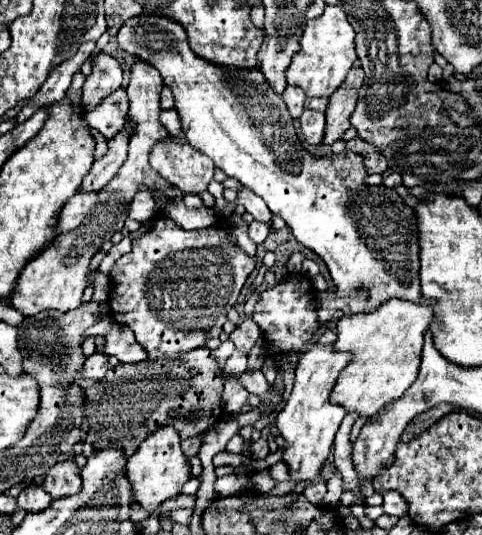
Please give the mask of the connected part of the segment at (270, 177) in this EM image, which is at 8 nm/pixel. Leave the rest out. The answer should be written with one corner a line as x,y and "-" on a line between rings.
134,16
126,20
118,32
118,44
124,52
136,56
138,60
154,66
160,72
164,84
174,94
174,108
180,116
182,132
186,134
188,142
202,154
210,156
214,164
226,172
226,176
236,178
248,190
258,194
268,204
272,214
284,218
294,238
326,262
336,290
320,292
317,295
320,326
328,323
337,310
342,310
346,316
374,312
390,298
416,304
434,304
432,300
424,300
420,294
418,230
414,210
406,206
400,198
398,212
392,204
392,190
388,190
386,186
364,184
366,170
362,156
346,152
334,158
314,158
310,152
306,152
296,132
290,128
290,114
282,96
278,96
272,86
268,86
260,70
236,70
208,64
190,50
186,42
186,32
180,24
158,16

